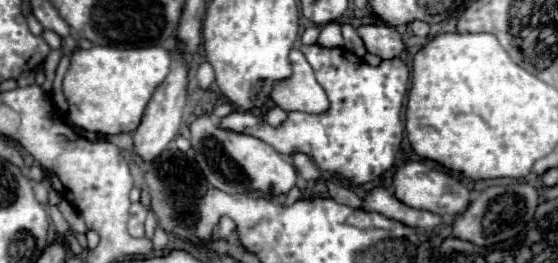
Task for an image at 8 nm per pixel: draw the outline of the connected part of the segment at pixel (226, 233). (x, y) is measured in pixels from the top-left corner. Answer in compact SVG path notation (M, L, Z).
M223 218L223 220L219 222L219 230L215 230L215 238L217 238L217 240L227 240L233 230L235 230L235 224L233 224L229 218Z

